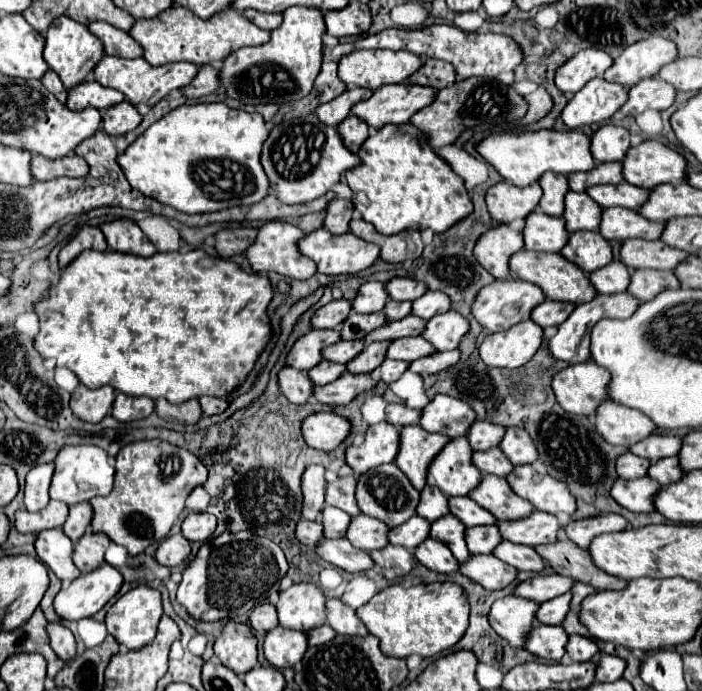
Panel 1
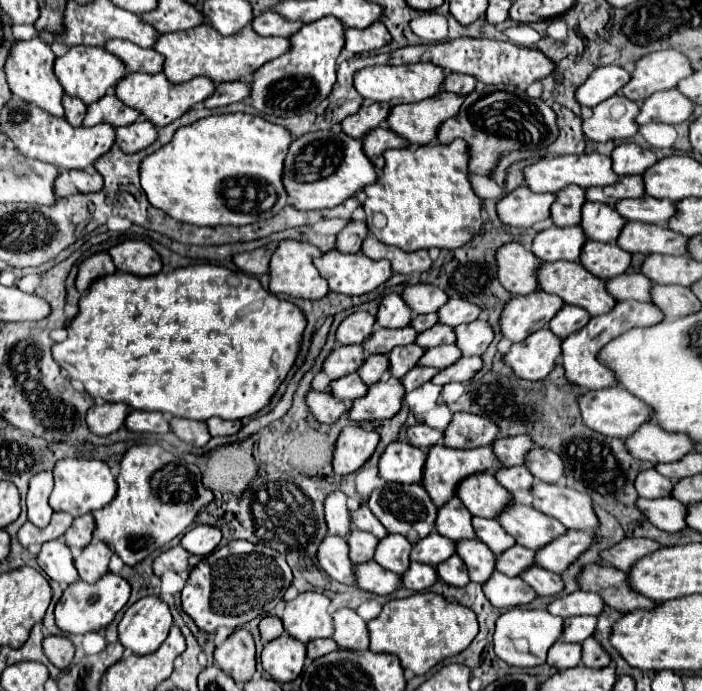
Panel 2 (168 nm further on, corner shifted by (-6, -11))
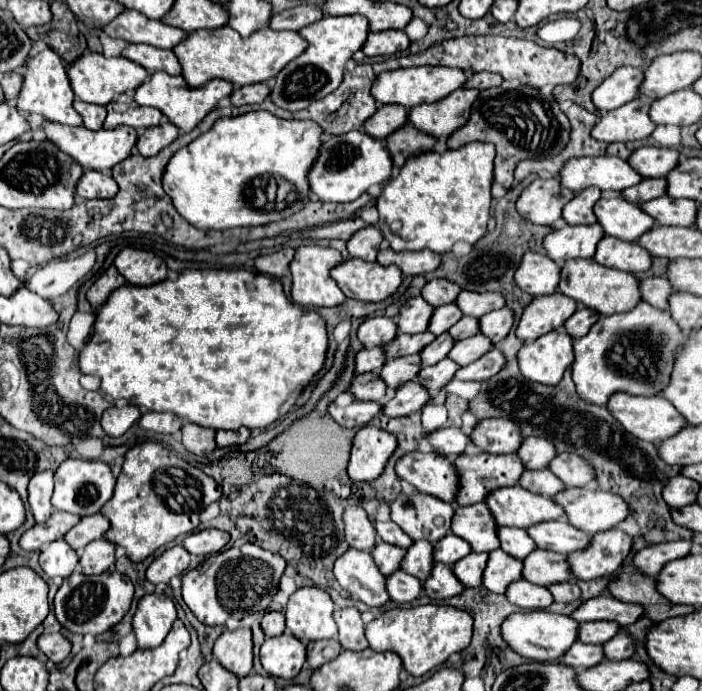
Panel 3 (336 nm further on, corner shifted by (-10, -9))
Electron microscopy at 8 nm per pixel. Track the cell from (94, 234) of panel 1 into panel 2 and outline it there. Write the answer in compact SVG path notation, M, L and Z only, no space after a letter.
M105 250L95 252L79 264L77 278L75 278L75 288L83 294L95 278L99 278L101 274L113 274L113 272L115 272L115 264L113 264L109 252L105 252Z

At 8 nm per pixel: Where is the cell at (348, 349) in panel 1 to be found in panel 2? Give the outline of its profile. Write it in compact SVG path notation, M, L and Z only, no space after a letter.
M367 356L367 360L363 360L363 364L359 366L357 374L369 386L383 378L383 374L387 372L387 366L389 366L387 356Z

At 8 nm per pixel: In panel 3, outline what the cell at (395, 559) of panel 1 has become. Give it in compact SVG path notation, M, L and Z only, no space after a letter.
M435 562L433 566L433 572L431 576L425 580L423 584L423 590L429 598L433 600L445 600L445 598L453 598L455 594L461 594L465 586L457 580L457 576L453 574L453 568L441 564L441 562Z

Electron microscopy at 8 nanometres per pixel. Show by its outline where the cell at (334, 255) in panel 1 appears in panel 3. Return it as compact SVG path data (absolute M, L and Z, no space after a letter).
M349 258L331 270L331 278L347 298L381 302L397 292L403 282L403 272L397 266L383 268L377 262Z

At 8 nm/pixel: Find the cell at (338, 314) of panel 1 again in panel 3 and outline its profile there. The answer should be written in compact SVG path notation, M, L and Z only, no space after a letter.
M383 316L367 318L367 320L359 326L357 336L359 336L361 344L367 346L367 348L371 348L371 346L381 346L381 344L391 342L391 340L397 336L397 324L395 324L395 320L383 318Z

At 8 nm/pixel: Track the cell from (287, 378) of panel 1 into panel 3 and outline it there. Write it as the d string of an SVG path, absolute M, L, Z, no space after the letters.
M355 400L347 408L341 408L337 404L331 404L329 406L329 414L343 428L355 428L355 426L369 424L371 418L375 418L381 412L381 408L383 406L379 402L361 402L361 400Z

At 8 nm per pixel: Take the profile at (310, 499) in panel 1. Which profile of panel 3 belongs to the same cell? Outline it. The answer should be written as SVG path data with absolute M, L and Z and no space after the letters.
M351 506L345 510L343 520L345 520L345 538L347 538L349 546L371 552L373 546L379 542L379 538L375 534L375 526L369 522L365 510Z

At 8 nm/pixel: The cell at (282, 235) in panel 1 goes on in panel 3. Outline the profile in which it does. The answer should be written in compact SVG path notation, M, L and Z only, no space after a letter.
M303 246L297 250L293 262L291 262L291 276L293 276L293 300L299 306L339 306L345 302L345 294L337 286L337 282L331 278L331 268L341 264L341 254L333 248L323 248L323 246Z

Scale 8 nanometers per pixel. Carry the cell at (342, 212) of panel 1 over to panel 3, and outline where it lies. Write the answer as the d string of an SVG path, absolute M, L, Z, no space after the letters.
M365 226L363 230L359 230L347 242L347 250L349 250L351 258L361 258L365 262L375 262L381 242L383 242L381 230L377 226Z

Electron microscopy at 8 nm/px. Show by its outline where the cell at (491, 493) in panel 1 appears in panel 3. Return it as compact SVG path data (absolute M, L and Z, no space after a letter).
M567 520L541 522L539 526L527 528L527 534L535 540L537 548L565 552L565 554L585 550L591 544L591 536L587 536L579 528L571 526Z

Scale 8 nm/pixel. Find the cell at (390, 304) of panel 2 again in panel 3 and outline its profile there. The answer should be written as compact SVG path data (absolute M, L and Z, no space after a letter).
M421 296L411 298L403 304L401 316L399 316L399 332L405 334L419 334L425 332L433 314L433 306L427 304Z

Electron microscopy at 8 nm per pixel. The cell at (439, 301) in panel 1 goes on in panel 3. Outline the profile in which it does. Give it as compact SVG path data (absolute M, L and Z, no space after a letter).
M463 290L457 296L457 306L461 308L461 312L465 316L473 316L473 318L481 318L483 314L491 312L491 310L499 310L505 306L505 298L499 292L487 292L487 294L479 294L479 292L467 292Z

